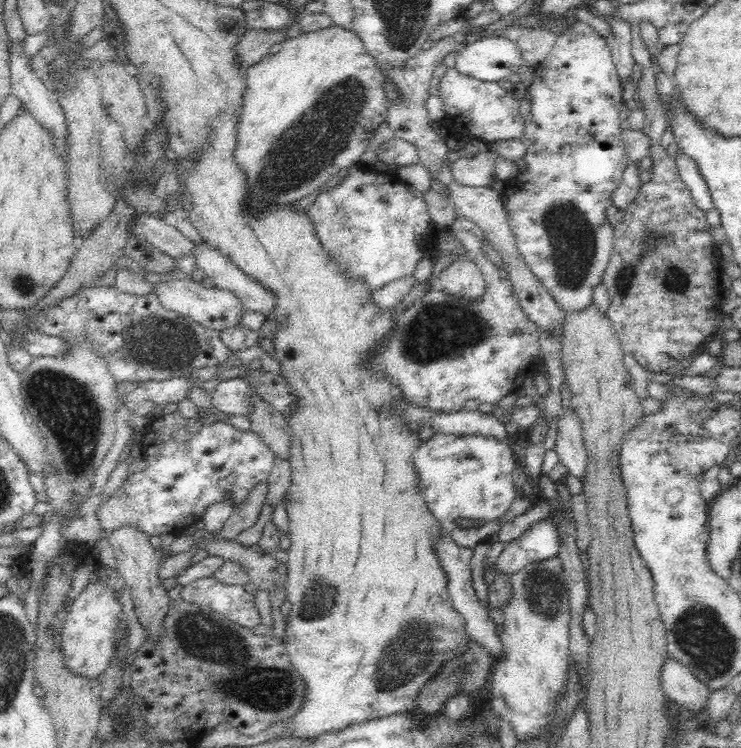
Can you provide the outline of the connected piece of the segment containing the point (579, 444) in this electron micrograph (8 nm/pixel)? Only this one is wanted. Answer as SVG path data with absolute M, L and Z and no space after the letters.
M565 404L564 414L560 416L558 425L558 436L554 449L558 453L558 462L567 468L569 474L582 481L586 476L589 457L583 446L580 421L567 404Z

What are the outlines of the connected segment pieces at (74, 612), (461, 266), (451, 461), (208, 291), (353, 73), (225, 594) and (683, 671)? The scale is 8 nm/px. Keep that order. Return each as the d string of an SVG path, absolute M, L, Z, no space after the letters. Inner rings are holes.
M92 577L82 592L71 600L69 611L65 616L64 626L60 632L64 663L77 674L83 674L90 679L99 678L114 654L120 618L122 602L114 587L100 583L96 577Z
M460 257L442 269L437 287L448 294L475 299L485 290L485 278L473 262Z
M434 433L419 443L410 459L419 476L426 508L438 521L440 530L456 543L471 549L479 542L495 539L503 524L501 517L518 497L512 481L512 472L517 464L508 441L480 434ZM458 518L482 524L477 528L458 528L454 524Z
M182 276L176 280L156 283L152 294L156 295L168 310L175 310L178 314L189 316L198 324L217 331L238 326L246 312L246 307L234 291L216 286L207 288L202 285L197 276L192 278Z
M337 26L330 27L315 32L308 32L301 36L301 38L294 38L285 40L283 48L277 54L266 54L262 60L256 62L246 69L248 80L245 88L245 95L242 101L241 109L239 110L240 118L238 118L238 126L236 126L236 146L234 146L234 162L240 168L240 172L246 178L246 208L252 214L264 212L270 206L288 206L294 204L296 200L312 194L314 190L319 190L325 187L326 183L336 176L340 170L348 169L349 166L360 164L360 158L364 154L368 142L372 140L378 124L385 120L387 110L390 106L390 100L386 95L384 89L384 82L386 77L384 72L378 69L376 60L367 53L366 48L363 46L363 41L359 38L356 32L346 30Z
M214 575L183 586L179 595L182 600L208 607L244 628L252 629L261 624L255 595L243 586L224 584Z
M668 654L662 664L660 678L662 690L668 700L674 700L677 708L700 716L698 713L707 706L710 688L694 677L684 664L678 663Z

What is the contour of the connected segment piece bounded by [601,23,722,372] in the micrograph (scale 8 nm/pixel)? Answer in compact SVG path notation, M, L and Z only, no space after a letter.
M630 23L630 30L632 35L632 55L635 62L641 66L642 71L640 78L636 82L636 90L639 96L640 106L644 109L645 114L645 122L642 130L650 136L650 139L652 139L652 146L650 146L649 155L653 158L653 165L651 167L653 173L651 179L640 188L639 194L636 195L636 198L625 208L626 214L622 222L619 224L618 229L614 233L613 251L609 263L605 268L604 274L602 275L601 281L604 283L604 287L606 287L608 295L610 295L610 304L608 305L606 313L608 318L612 321L614 329L616 329L616 335L618 335L618 339L620 339L620 343L622 343L622 349L624 349L624 352L630 353L630 356L633 356L637 360L638 364L641 364L641 366L646 370L649 370L650 372L662 372L676 366L683 358L686 358L688 354L695 351L698 347L706 345L709 338L711 338L716 332L716 327L718 326L720 319L719 307L722 302L721 293L717 291L718 283L715 274L716 270L720 270L721 268L719 263L720 249L712 242L712 234L710 232L713 230L713 225L708 220L708 212L701 211L694 204L690 195L690 190L685 186L685 183L680 178L675 159L670 157L666 149L660 146L659 140L666 130L666 125L661 120L661 109L659 106L654 65L650 62L651 55L649 48L640 35L639 26L636 25L636 23Z

